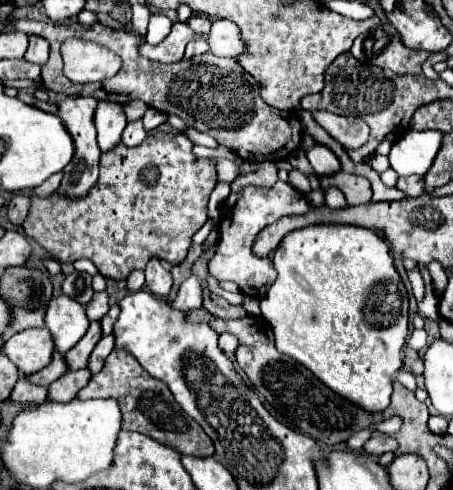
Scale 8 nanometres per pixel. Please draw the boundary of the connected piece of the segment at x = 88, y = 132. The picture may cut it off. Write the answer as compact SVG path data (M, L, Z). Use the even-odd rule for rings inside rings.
M66 97L66 99L58 101L56 105L58 105L56 115L62 119L66 131L70 133L70 137L74 141L74 159L64 167L64 179L62 179L62 185L56 193L70 197L70 199L76 199L80 195L86 195L98 179L100 147L96 143L96 127L94 127L94 111L96 111L98 99L94 99L94 97ZM72 169L74 169L74 175L72 175Z

